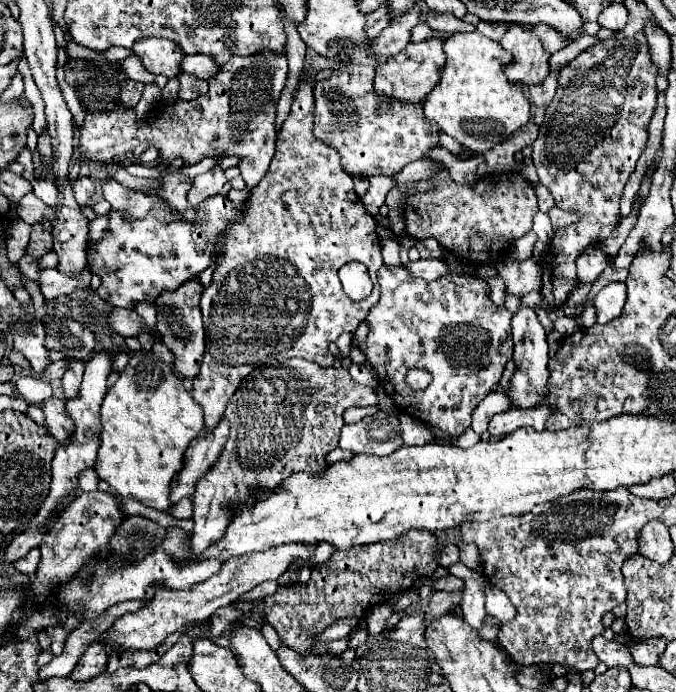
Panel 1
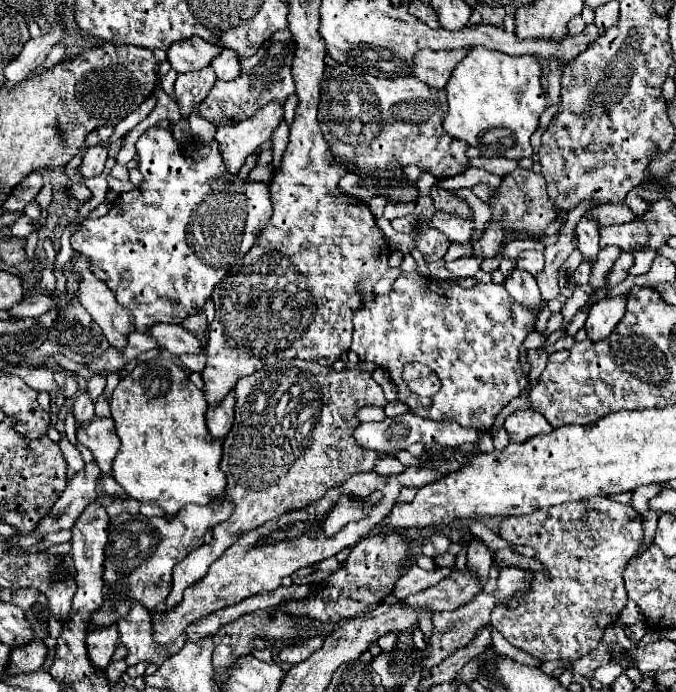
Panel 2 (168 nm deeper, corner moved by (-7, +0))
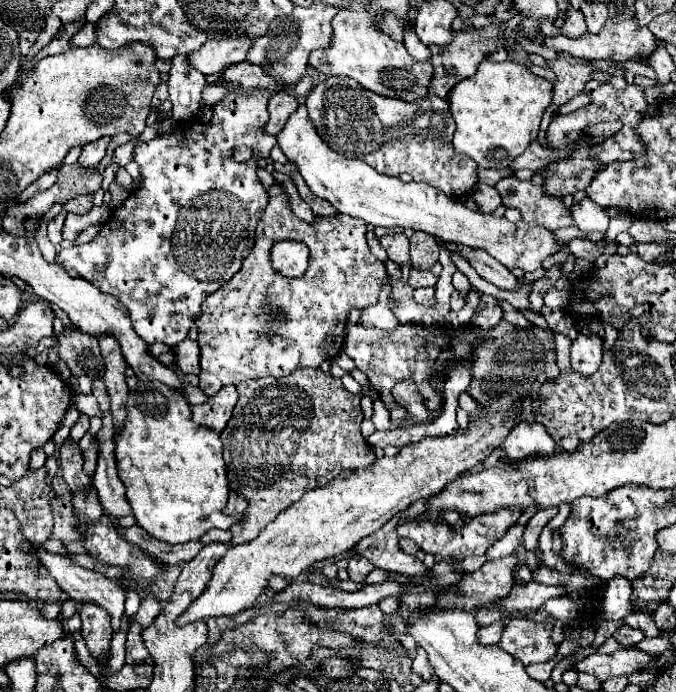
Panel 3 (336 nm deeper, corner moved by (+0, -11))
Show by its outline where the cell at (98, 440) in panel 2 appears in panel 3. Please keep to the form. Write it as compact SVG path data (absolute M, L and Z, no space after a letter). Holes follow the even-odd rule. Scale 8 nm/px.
M103 408L103 428L99 430L99 440L101 440L101 452L99 452L99 462L97 470L93 474L93 484L99 492L99 500L103 504L103 512L109 514L111 518L123 518L131 516L131 506L127 504L125 492L123 492L123 482L117 476L115 468L115 444L113 444L113 420L109 408Z

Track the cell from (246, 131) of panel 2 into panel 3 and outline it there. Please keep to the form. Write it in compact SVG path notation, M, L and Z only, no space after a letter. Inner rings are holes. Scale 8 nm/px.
M275 92L269 100L271 120L265 126L267 134L277 136L285 124L285 120L299 108L299 100L291 92Z

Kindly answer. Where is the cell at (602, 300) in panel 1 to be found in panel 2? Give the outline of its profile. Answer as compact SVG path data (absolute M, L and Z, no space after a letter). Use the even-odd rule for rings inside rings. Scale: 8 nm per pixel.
M604 295L598 299L588 315L586 321L586 333L592 341L606 339L612 329L618 325L618 321L626 313L626 297L624 295Z

